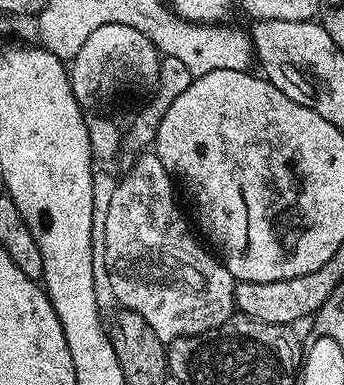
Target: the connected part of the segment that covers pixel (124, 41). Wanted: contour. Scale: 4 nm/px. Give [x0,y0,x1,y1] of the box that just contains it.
[70,25,161,109]

